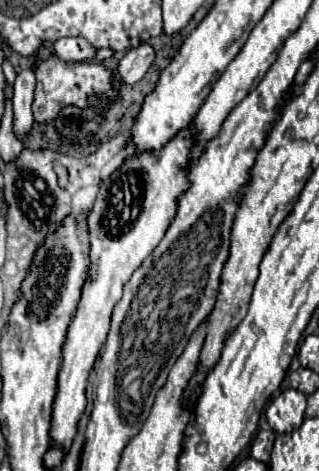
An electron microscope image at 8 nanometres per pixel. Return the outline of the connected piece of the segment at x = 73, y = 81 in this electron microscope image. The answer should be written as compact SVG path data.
M52 56L38 66L36 80L38 80L38 84L36 84L36 92L34 92L34 104L32 104L36 122L54 120L56 112L60 112L60 108L64 108L64 104L76 104L80 108L86 108L90 104L88 96L92 92L106 96L110 100L116 98L110 70L98 62L62 62L56 56Z

